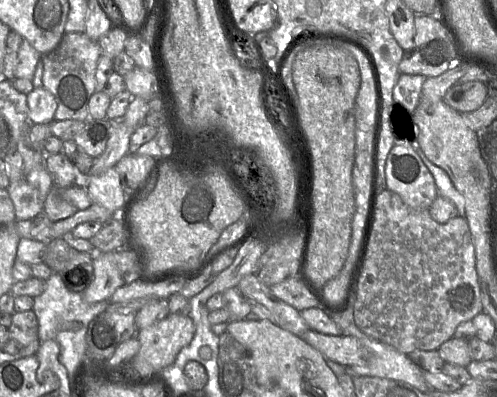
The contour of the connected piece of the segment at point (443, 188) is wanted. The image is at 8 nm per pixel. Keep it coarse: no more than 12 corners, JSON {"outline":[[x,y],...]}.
{"outline":[[411,134],[413,149],[433,175],[439,195],[455,204],[458,216],[466,217],[465,199],[447,172],[427,158]]}

